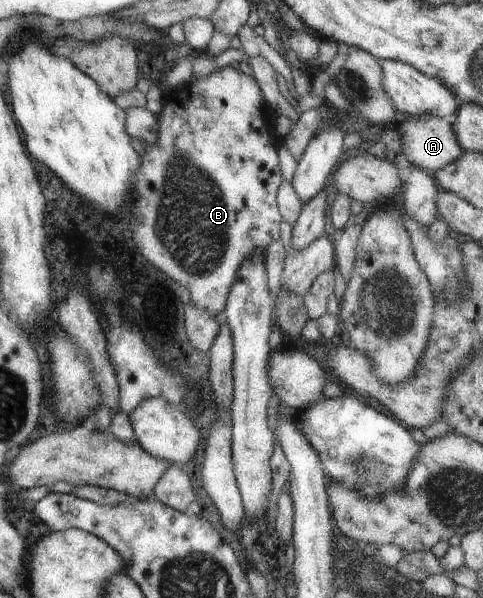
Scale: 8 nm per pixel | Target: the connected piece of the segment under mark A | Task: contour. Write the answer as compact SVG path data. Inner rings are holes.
M429 115L426 118L410 118L401 124L399 122L397 132L407 161L415 167L426 169L429 172L435 173L453 160L458 160L464 154L455 137L450 119L445 117L439 118Z

